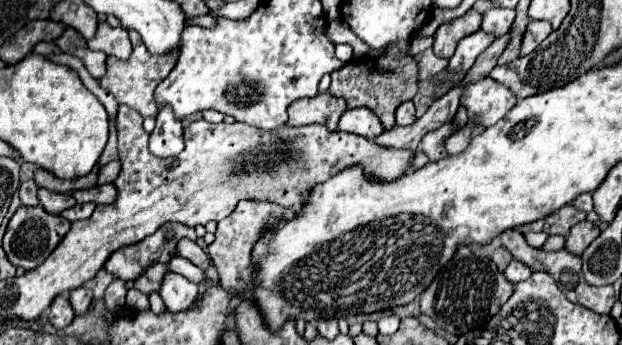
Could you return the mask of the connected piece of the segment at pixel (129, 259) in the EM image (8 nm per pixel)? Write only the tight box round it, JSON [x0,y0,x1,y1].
[104,222,196,280]

